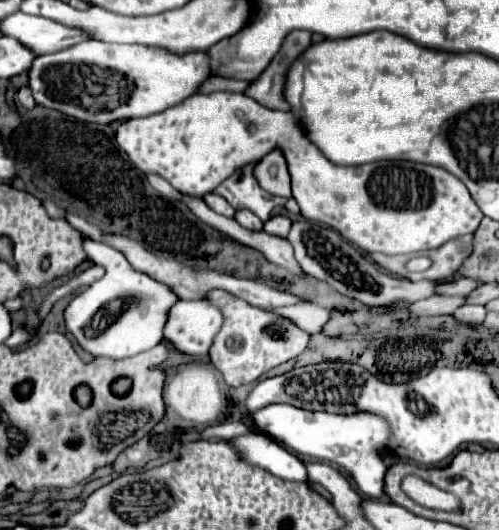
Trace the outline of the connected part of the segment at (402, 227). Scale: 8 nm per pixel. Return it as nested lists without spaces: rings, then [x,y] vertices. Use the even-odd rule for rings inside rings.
[[[211,92],[195,94],[185,102],[147,116],[125,120],[117,129],[115,143],[129,156],[129,161],[141,172],[153,172],[163,176],[175,190],[203,196],[215,190],[227,176],[231,176],[241,164],[259,162],[273,148],[281,148],[289,164],[293,198],[301,208],[301,216],[313,224],[325,224],[337,230],[345,240],[361,248],[363,252],[383,254],[413,254],[439,248],[451,238],[473,234],[483,218],[469,190],[453,174],[437,166],[417,162],[371,162],[363,166],[335,166],[329,162],[319,148],[305,136],[301,122],[293,112],[277,112],[257,104],[253,98],[235,92]]]

